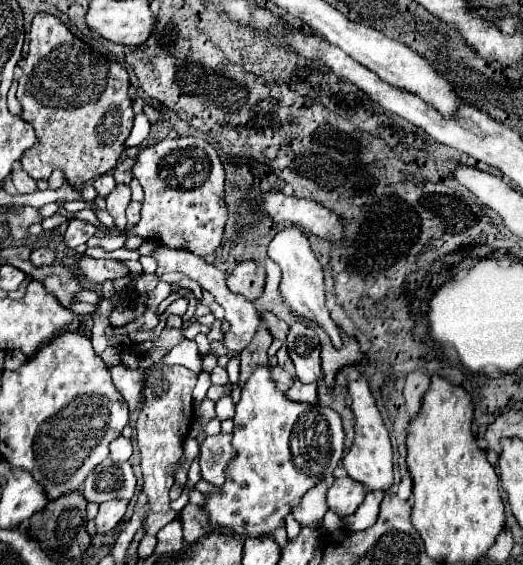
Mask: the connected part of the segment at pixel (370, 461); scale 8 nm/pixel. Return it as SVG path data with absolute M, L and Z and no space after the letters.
M359 378L357 382L349 382L349 394L353 398L353 412L355 412L355 442L349 454L343 458L343 466L347 474L359 480L367 490L389 490L393 486L393 462L391 462L393 448L389 432L375 406L375 398L367 386L367 380Z

